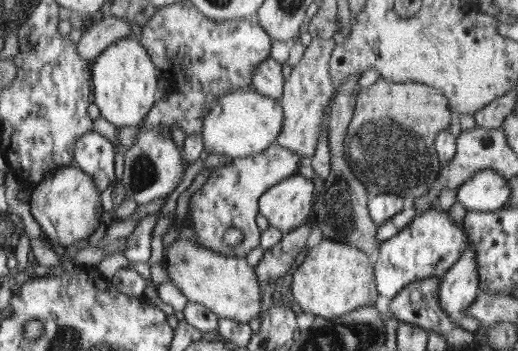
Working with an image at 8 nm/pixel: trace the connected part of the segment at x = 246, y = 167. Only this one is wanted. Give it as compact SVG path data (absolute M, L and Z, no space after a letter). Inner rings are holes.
M276 143L275 146L270 146L263 153L253 157L234 158L224 166L213 167L210 175L212 179L191 195L189 204L188 216L195 224L195 232L198 232L203 247L229 257L246 257L251 250L259 246L261 232L255 226L255 216L261 212L257 212L257 200L260 200L278 182L299 174L298 168L302 163L304 158L301 154L295 154L293 150L283 148ZM231 224L241 228L245 236L241 246L235 248L223 246L223 232L231 228Z

